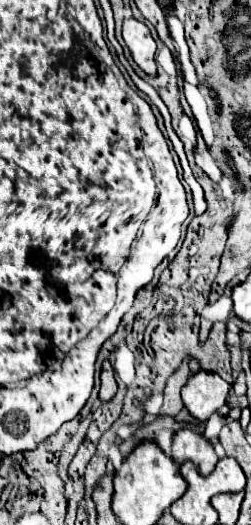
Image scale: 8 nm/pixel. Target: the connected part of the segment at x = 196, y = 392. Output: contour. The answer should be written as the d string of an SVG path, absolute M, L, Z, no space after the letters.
M200 370L184 384L182 402L194 418L208 420L216 410L226 406L228 390L230 384L224 382L218 374Z

